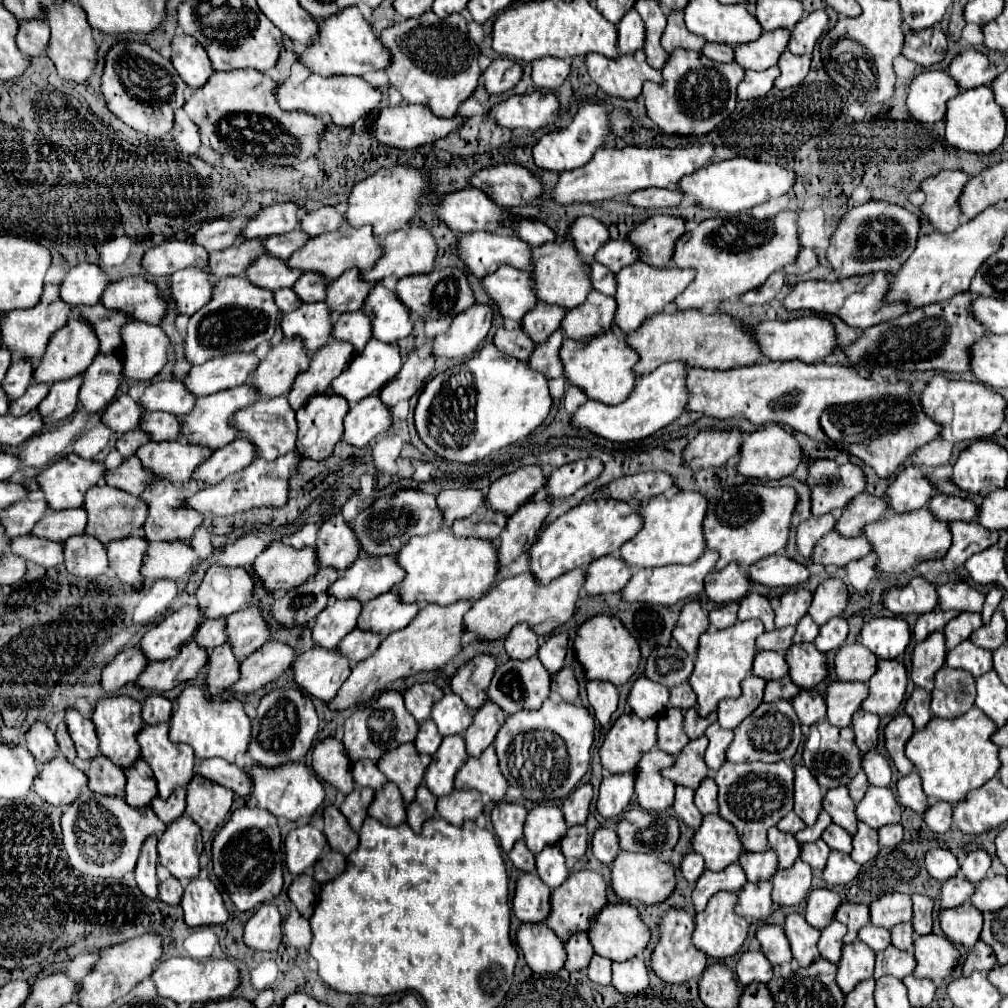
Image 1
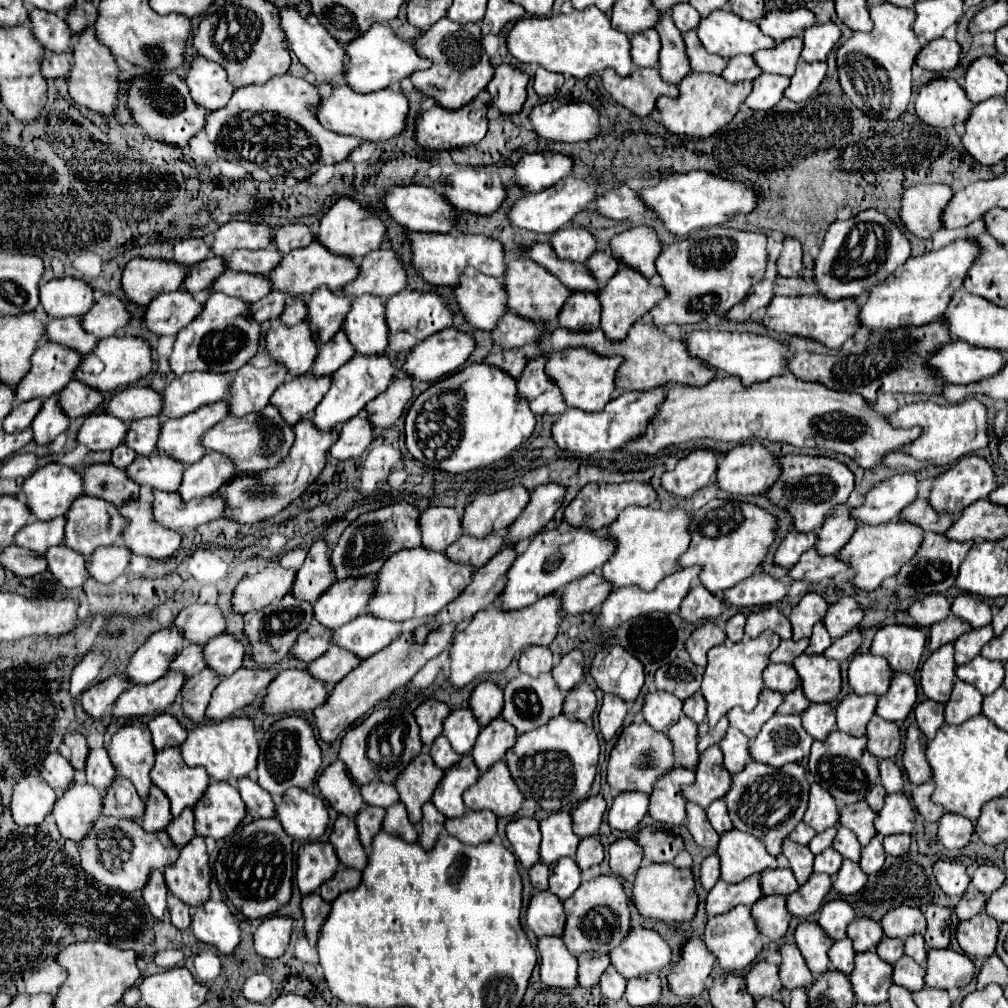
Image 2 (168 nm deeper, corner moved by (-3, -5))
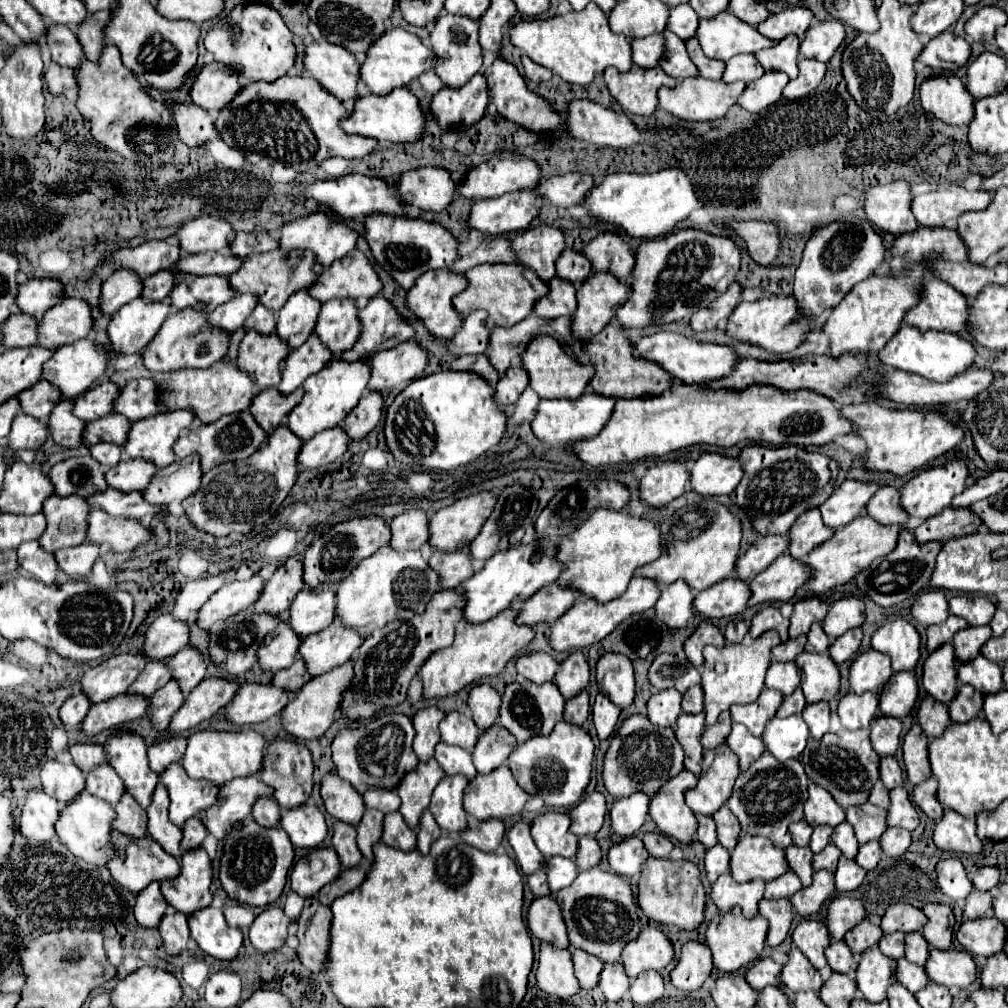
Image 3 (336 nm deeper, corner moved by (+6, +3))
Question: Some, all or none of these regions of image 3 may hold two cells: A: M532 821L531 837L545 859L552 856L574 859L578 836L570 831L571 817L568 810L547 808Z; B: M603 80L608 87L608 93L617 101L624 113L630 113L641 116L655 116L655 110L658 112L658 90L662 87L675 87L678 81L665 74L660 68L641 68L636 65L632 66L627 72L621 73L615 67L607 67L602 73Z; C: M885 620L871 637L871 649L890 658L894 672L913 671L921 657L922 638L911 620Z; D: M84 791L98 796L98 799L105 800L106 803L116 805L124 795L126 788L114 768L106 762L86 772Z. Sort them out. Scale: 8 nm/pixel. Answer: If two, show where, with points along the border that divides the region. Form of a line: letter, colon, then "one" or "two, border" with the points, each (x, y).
A: one
B: one
C: one
D: one

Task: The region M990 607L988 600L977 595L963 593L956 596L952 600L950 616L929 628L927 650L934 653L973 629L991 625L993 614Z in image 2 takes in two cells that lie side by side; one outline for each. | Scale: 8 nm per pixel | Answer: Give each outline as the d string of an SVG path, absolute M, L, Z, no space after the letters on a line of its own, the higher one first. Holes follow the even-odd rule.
M963 593L952 600L951 614L978 629L991 625L993 614L990 607L988 600Z
M950 613L946 620L937 622L937 624L933 624L929 628L930 635L926 648L929 652L934 653L942 646L956 642L959 636L965 635L972 630L973 628L965 620L958 619Z

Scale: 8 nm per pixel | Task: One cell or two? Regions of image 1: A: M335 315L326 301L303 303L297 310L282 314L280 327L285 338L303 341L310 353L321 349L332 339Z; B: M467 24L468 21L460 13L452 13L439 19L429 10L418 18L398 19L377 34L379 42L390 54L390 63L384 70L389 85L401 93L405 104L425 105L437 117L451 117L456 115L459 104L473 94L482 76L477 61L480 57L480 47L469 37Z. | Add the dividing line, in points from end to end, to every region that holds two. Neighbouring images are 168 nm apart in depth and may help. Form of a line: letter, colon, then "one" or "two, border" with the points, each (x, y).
A: one
B: one

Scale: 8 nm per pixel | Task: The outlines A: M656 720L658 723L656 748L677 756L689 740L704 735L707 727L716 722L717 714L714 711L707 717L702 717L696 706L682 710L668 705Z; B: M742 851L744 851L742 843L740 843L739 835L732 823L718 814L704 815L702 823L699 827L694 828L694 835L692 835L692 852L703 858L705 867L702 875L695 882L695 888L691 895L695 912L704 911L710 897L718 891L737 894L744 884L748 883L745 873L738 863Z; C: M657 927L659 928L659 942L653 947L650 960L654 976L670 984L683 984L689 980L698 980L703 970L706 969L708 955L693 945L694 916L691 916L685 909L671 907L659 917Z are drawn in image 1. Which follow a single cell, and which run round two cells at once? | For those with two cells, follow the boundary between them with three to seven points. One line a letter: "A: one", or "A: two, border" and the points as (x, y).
A: two, border (684, 710), (682, 727), (689, 739)
B: two, border (737, 862), (731, 862), (720, 870), (715, 871), (705, 868)
C: one

